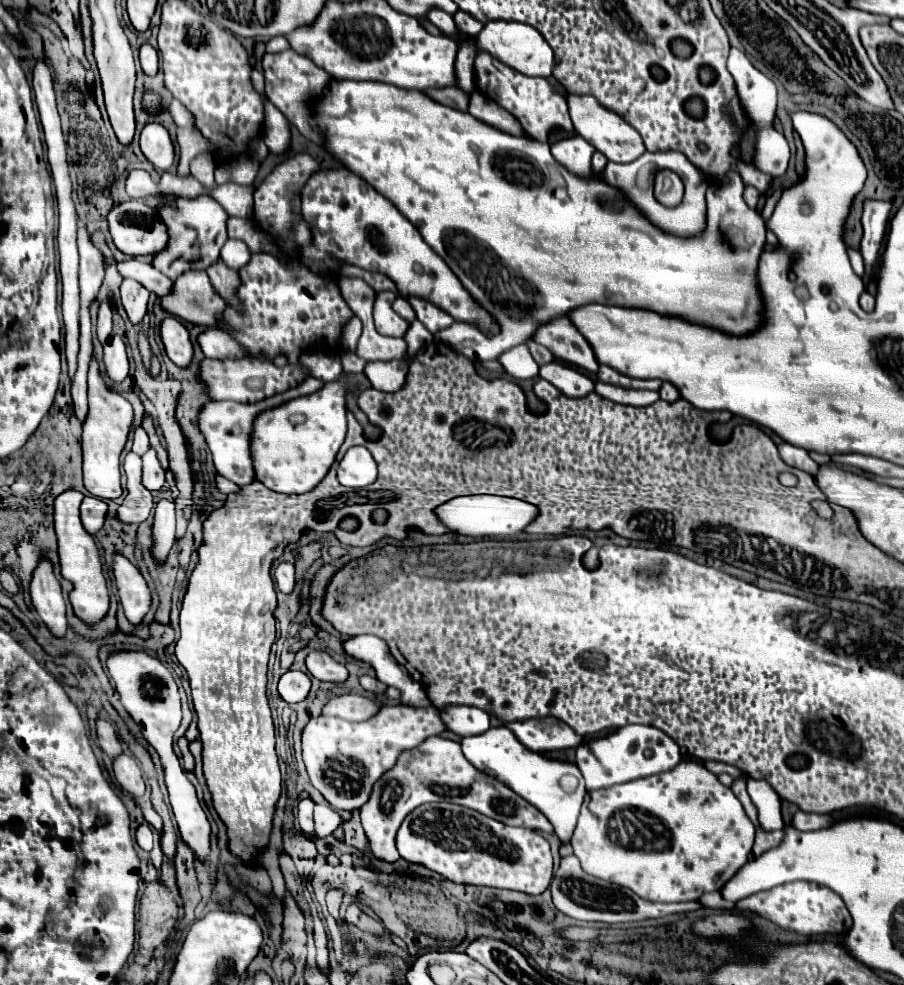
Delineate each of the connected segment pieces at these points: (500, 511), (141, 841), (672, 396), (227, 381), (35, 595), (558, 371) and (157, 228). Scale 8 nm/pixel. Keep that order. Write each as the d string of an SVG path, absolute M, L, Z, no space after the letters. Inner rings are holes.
M468 493L450 499L448 503L438 507L440 521L460 535L472 535L472 537L484 537L484 535L518 535L522 529L534 521L536 507L522 499L510 499L504 495L480 495L480 493Z
M140 825L138 831L136 831L136 843L138 843L146 853L150 853L150 851L152 851L152 841L154 841L154 837L152 837L150 827L148 827L148 825Z
M664 381L662 383L662 387L660 387L660 397L664 399L664 401L676 401L676 399L680 399L680 391L676 389L676 385L672 385L672 383L668 383L668 381Z
M244 357L240 361L212 361L204 359L200 367L202 381L206 385L206 391L210 393L212 399L228 399L228 401L238 401L238 403L256 403L266 397L272 397L276 393L284 393L296 385L300 385L306 377L308 371L296 363L296 365L284 365L276 367L272 361L266 359L256 359L256 357Z
M42 559L34 571L32 583L30 583L30 595L32 605L38 611L44 625L50 629L54 637L64 637L68 629L66 611L64 611L64 599L58 579L54 577L52 563Z
M542 365L540 367L540 377L550 381L554 387L558 387L564 395L568 397L584 397L590 391L594 391L594 383L578 373L576 369L568 365Z
M126 201L112 207L108 227L116 247L132 257L156 255L168 245L168 227L162 223L158 209L142 201Z

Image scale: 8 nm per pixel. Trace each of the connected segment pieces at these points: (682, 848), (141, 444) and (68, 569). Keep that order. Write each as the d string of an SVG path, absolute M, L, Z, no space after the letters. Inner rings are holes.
M680 761L676 769L658 773L656 777L588 791L570 843L588 875L632 889L638 897L648 901L678 903L698 901L708 891L720 891L750 859L754 835L756 827L744 813L732 789L724 787L702 763Z
M136 427L134 429L134 445L132 445L132 451L138 453L138 455L144 455L144 449L148 449L148 435L142 427Z
M68 486L62 495L56 499L56 507L58 513L54 513L54 529L56 529L56 537L58 537L58 557L60 557L60 575L64 579L68 579L74 587L70 591L70 603L74 609L74 615L84 621L86 625L96 625L100 623L110 607L110 595L108 595L108 587L106 587L106 579L102 573L102 561L100 561L100 553L98 547L94 543L94 539L90 535L96 535L102 525L104 525L104 517L106 517L106 503L102 503L96 497L86 495L82 501L82 493L84 487L78 488L75 486ZM82 503L82 509L80 509ZM86 531L90 533L86 533Z

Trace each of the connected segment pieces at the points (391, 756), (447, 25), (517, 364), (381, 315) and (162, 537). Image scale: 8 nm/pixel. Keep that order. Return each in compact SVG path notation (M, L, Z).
M386 705L380 713L364 723L344 721L340 717L316 717L310 719L302 731L302 753L306 771L312 785L322 797L340 811L356 811L370 799L374 783L396 765L404 751L416 749L428 737L446 731L440 711L436 707L408 707Z
M432 7L430 11L428 11L428 15L426 15L438 29L442 29L446 35L450 35L450 37L456 37L456 33L458 33L458 29L456 29L456 25L454 25L454 19L452 19L452 15L448 15L448 13L444 13L442 9L438 9L438 7Z
M514 347L498 357L498 363L504 367L504 371L516 379L530 379L538 375L536 361L530 361L530 355L520 355L520 349Z
M380 291L376 297L376 305L374 305L374 325L378 329L380 335L390 335L390 337L404 337L410 321L402 319L400 315L396 315L392 311L392 301L396 299L396 295L392 291Z
M164 489L160 501L156 503L156 517L154 517L154 527L152 527L152 539L154 539L154 557L162 563L174 543L174 501Z

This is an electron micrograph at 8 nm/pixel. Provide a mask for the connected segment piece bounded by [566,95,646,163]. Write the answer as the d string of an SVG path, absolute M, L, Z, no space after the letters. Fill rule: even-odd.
M566 95L566 103L568 103L570 119L574 123L574 131L580 137L584 137L596 151L604 153L604 157L608 161L630 163L630 161L636 161L646 151L640 133L632 125L628 125L618 113L602 107L594 97L590 97L590 95Z

